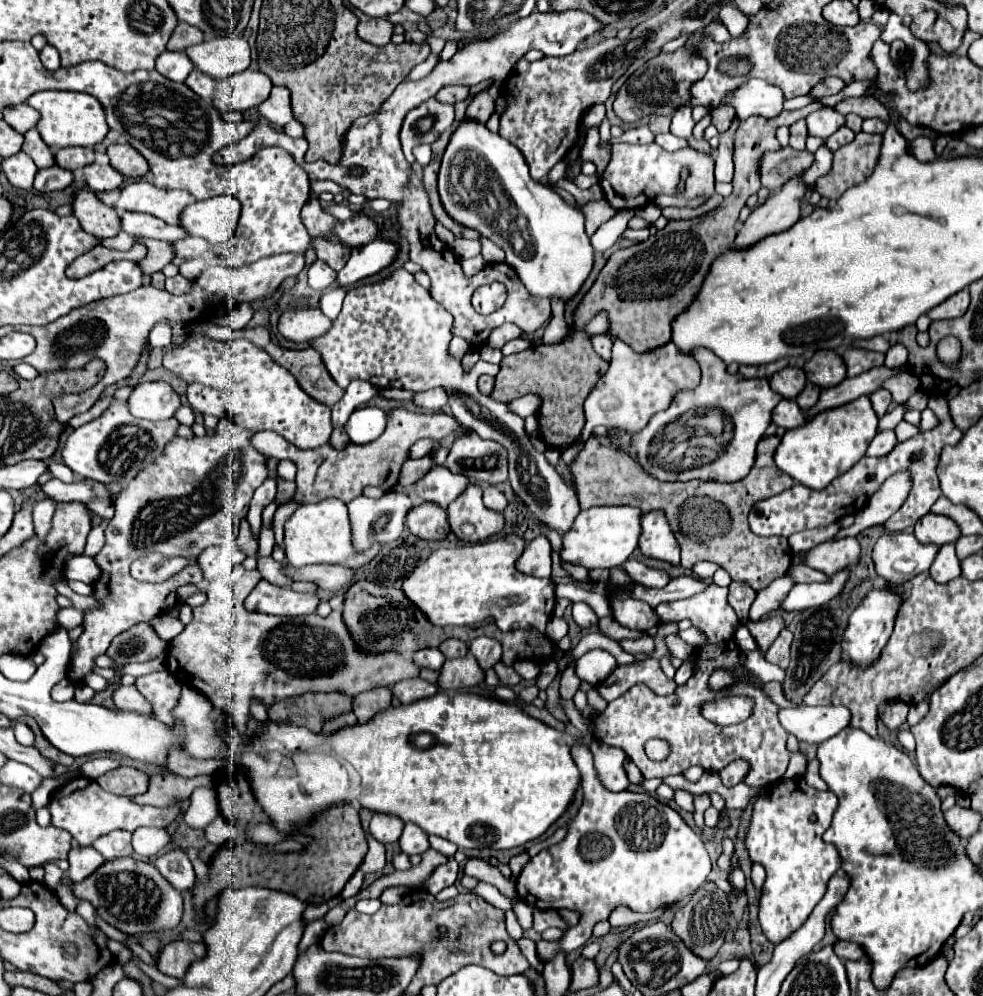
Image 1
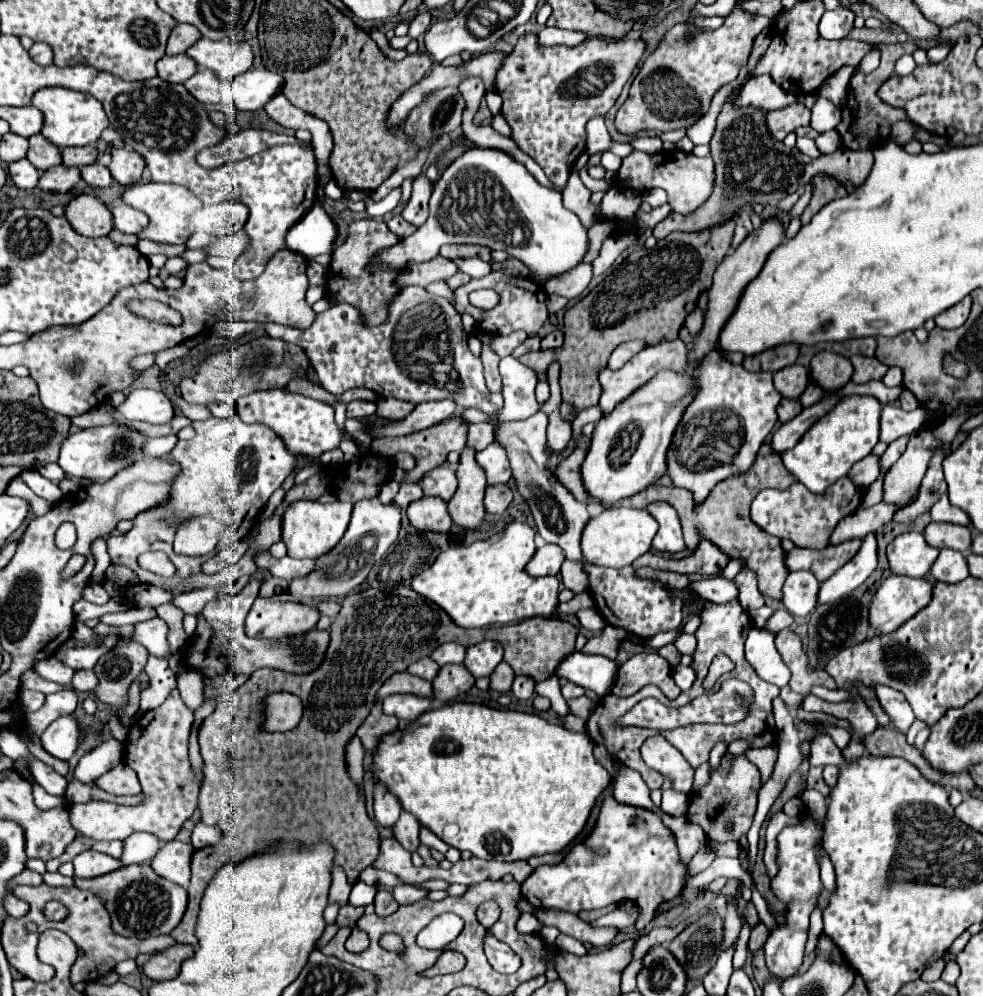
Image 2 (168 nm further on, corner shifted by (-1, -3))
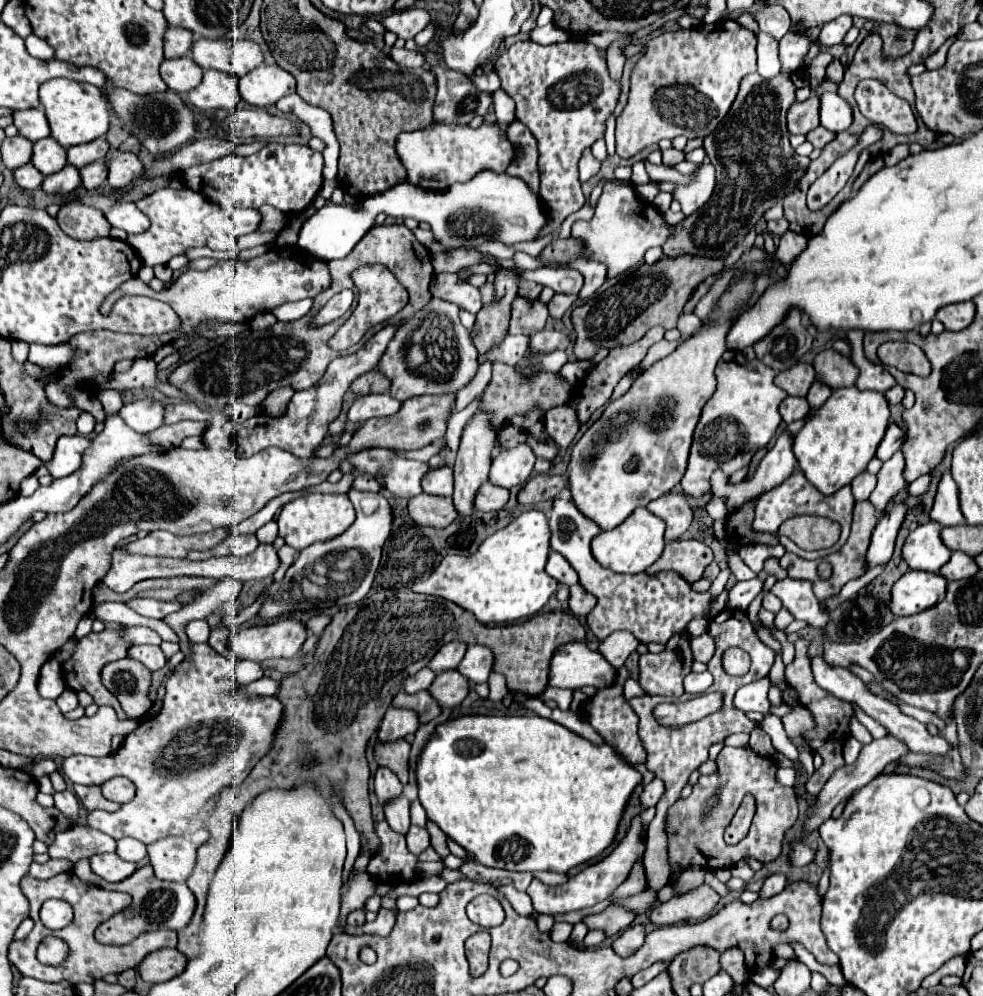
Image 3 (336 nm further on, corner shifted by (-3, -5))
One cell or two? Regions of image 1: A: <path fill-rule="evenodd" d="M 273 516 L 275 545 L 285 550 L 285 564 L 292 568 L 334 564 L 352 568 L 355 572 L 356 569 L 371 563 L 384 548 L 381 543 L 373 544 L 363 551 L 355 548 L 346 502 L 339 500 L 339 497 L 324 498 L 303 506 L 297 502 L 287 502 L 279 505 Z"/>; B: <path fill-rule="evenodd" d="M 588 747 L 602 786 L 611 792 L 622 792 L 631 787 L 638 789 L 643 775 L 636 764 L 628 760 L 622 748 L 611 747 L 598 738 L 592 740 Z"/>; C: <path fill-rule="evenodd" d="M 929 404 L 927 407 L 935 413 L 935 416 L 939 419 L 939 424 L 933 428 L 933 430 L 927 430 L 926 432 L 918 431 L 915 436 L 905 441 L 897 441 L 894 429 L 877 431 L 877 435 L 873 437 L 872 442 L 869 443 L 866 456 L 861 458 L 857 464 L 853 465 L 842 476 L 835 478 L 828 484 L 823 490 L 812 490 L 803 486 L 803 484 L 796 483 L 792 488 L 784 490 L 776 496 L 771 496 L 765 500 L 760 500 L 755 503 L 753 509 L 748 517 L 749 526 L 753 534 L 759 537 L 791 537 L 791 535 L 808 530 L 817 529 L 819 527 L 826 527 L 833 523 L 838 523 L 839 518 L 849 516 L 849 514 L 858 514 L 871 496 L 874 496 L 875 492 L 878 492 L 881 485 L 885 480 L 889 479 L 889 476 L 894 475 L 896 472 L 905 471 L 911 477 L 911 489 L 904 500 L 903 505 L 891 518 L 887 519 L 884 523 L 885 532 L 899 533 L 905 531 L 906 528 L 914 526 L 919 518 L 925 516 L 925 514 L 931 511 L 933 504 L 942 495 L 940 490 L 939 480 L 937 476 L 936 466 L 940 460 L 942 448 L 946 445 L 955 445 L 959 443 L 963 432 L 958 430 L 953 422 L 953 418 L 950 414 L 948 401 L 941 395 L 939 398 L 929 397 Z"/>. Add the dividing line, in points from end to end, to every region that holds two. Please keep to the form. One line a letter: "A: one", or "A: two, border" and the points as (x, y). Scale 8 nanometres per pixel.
A: two, border (299, 505), (283, 524), (283, 547)
B: two, border (627, 757), (622, 765), (631, 786)
C: two, border (898, 441), (885, 455), (879, 457), (866, 456)

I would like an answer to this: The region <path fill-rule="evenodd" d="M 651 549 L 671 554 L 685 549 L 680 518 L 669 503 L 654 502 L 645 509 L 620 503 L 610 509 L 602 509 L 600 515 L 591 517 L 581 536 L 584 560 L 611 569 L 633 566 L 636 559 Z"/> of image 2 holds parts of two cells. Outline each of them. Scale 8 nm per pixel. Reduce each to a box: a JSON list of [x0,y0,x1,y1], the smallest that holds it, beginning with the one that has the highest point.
[[645,502,685,554],[581,503,659,569]]

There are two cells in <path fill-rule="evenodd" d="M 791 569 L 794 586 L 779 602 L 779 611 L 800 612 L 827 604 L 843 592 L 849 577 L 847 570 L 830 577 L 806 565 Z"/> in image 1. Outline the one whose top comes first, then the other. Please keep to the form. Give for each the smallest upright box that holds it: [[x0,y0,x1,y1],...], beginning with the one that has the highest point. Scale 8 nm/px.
[[791,565,830,583],[779,571,849,612]]

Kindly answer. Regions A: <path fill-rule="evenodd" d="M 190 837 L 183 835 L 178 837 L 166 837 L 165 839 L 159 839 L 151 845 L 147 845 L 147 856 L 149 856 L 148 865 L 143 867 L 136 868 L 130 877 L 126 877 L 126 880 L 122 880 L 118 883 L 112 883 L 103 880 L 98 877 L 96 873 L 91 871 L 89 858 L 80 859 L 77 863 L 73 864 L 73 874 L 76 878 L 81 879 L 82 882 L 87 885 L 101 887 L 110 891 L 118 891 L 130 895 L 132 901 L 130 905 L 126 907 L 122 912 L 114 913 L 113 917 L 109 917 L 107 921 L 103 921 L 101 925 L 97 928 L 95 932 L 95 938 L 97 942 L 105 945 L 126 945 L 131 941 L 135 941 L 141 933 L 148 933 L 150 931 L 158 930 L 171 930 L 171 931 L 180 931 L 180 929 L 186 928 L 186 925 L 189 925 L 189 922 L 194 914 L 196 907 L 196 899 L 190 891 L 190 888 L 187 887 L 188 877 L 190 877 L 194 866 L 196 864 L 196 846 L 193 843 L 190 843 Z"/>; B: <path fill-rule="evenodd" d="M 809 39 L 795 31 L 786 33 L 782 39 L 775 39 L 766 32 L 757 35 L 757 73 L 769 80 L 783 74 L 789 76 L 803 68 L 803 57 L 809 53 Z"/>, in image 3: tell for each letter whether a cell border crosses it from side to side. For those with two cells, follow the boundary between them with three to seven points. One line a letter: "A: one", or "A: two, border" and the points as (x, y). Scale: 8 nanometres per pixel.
A: two, border (150, 863), (152, 872), (159, 879), (184, 882)
B: two, border (779, 39), (778, 60), (781, 63), (781, 73)

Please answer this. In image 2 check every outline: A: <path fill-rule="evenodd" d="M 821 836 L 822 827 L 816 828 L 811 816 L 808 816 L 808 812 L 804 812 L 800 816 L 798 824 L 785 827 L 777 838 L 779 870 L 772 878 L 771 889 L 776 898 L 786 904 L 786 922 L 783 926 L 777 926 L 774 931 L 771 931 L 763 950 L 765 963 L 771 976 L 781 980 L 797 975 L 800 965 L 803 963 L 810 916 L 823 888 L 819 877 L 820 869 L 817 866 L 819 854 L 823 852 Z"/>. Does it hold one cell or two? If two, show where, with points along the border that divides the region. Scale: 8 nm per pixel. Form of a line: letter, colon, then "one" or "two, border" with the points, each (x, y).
A: one

